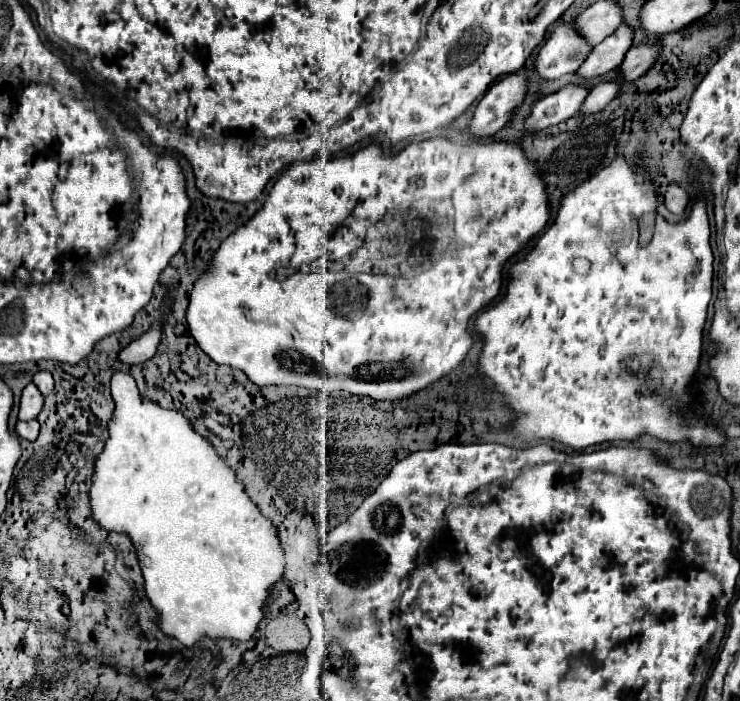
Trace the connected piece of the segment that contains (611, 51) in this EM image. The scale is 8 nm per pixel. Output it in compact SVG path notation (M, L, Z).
M621 23L613 35L609 35L603 43L593 47L589 59L585 59L585 63L579 67L579 73L583 77L595 77L613 71L623 63L625 53L633 47L633 37L633 27Z

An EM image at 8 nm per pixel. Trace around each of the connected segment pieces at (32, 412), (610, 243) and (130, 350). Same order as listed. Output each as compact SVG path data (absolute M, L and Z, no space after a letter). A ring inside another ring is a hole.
M29 383L23 389L21 395L21 405L19 405L19 421L29 421L35 419L39 415L43 407L43 395L37 391L37 387L33 387L33 383Z
M617 157L609 167L597 171L589 181L577 185L577 189L573 193L569 193L569 195L575 195L577 199L573 197L573 199L565 201L565 197L563 197L561 207L556 212L556 218L553 220L552 225L549 225L549 229L545 231L545 235L541 235L541 239L538 239L536 245L525 253L523 261L519 261L511 267L513 273L511 273L511 283L509 283L509 289L506 293L492 307L481 311L476 316L475 327L485 337L485 351L479 359L481 375L489 377L497 385L497 389L503 395L507 395L507 405L517 411L517 419L511 425L513 435L519 435L527 441L533 441L535 437L555 439L555 441L561 441L561 443L569 445L571 449L583 449L583 447L589 447L589 445L595 445L595 443L615 441L615 439L631 439L633 441L641 433L649 433L649 435L659 437L659 439L669 441L669 443L689 439L697 447L699 445L701 447L721 445L721 433L715 427L711 427L709 423L705 423L703 419L693 421L691 425L687 425L685 415L675 415L675 405L681 399L687 399L691 395L691 393L687 393L687 389L691 389L691 381L693 381L697 365L699 365L699 357L701 357L701 349L703 349L703 327L705 327L705 319L707 319L707 307L709 307L712 298L713 253L711 245L709 245L711 231L709 231L709 219L707 219L707 211L705 211L705 199L701 195L697 195L697 201L695 201L695 205L693 205L693 209L691 209L691 213L687 215L685 221L667 223L655 211L655 191L653 191L653 183L649 181L649 175L645 175L645 179L647 179L645 183L639 183L633 165L629 165L623 157ZM613 205L615 205L615 211L619 215L619 221L627 223L627 227L623 229L627 235L617 233L617 231L609 231L609 229L601 229L603 209L609 209ZM649 211L655 215L653 239L647 245L641 245L639 243L639 233L637 233L637 227L639 227L637 219L647 215ZM583 255L587 255L585 259L591 263L587 275L579 275L573 269L573 259L583 257Z
M153 325L151 331L147 331L143 337L135 339L125 349L121 349L119 355L117 355L117 359L121 363L127 363L127 365L145 363L145 361L149 361L155 355L159 339L161 339L161 325Z

